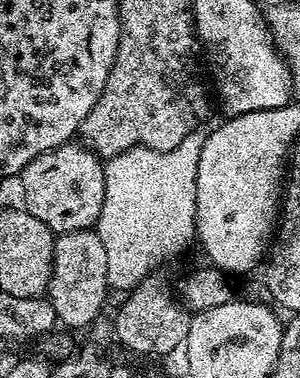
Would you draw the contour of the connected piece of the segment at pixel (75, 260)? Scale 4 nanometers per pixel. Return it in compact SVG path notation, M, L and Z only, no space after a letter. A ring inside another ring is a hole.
M82 229L56 236L53 251L53 271L46 296L55 312L56 322L71 329L83 329L100 320L109 286L105 271L105 243L101 243L95 229Z

